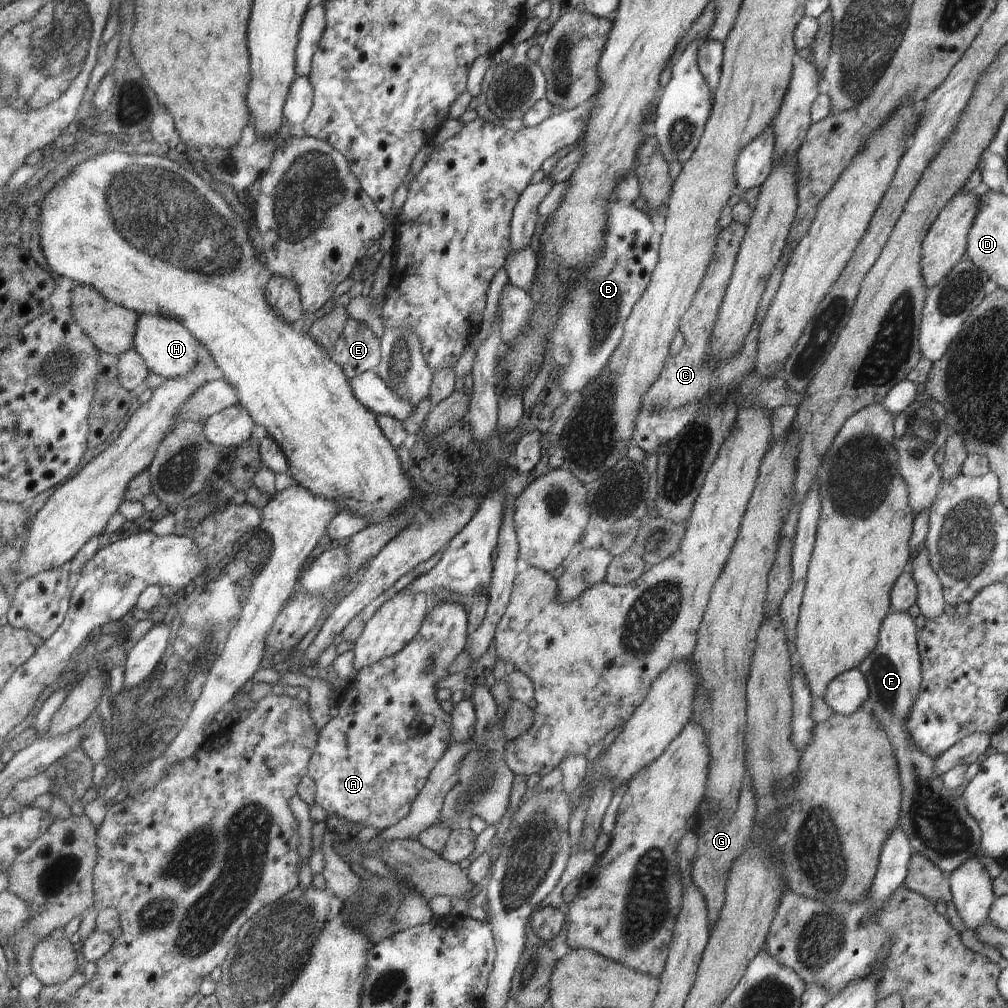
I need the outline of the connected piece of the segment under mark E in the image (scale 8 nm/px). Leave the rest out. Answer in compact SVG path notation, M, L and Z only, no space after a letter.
M348 319L331 358L352 379L377 368L382 356L381 342L367 322Z

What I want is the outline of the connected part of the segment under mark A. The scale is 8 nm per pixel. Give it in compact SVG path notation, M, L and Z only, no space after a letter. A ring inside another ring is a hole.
M453 602L440 603L426 616L412 643L399 654L358 671L355 684L337 691L339 713L320 732L308 771L316 785L315 803L325 810L327 817L345 818L353 824L371 826L382 832L411 814L411 806L453 740L453 718L441 708L437 682L451 674L451 664L463 650L469 649L467 623L467 608Z

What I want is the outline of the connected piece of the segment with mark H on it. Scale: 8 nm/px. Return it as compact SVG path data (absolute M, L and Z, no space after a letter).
M145 312L139 314L135 324L134 348L146 360L147 366L152 372L159 374L164 379L183 378L195 366L203 351L200 340L177 318L169 318L165 314Z

